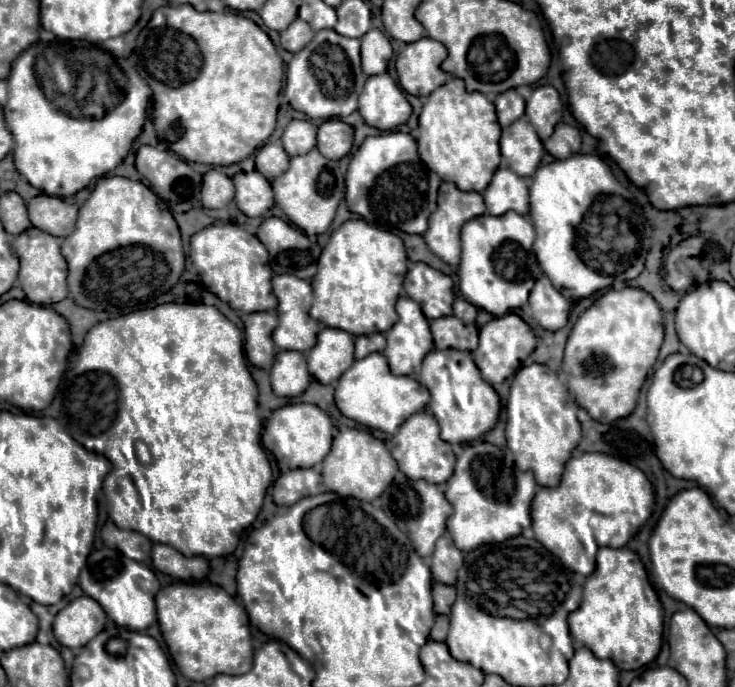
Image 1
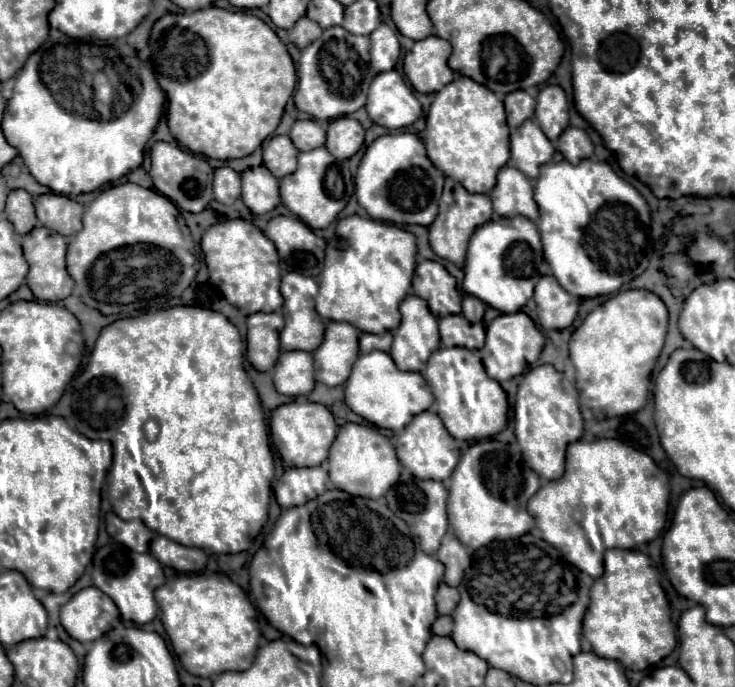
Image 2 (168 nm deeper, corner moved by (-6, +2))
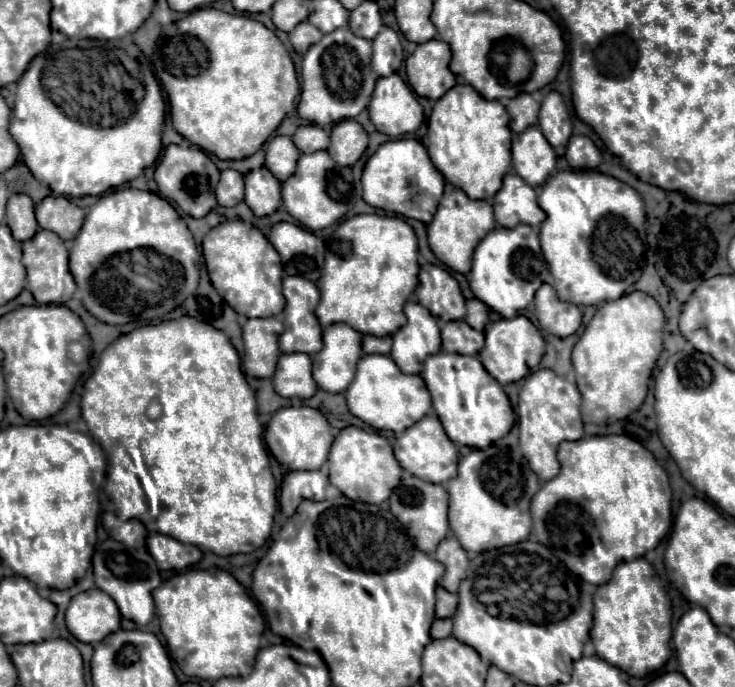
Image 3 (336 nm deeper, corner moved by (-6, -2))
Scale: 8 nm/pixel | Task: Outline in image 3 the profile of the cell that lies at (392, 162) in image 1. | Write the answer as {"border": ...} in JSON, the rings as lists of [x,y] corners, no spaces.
{"border":[[[400,138],[384,142],[368,158],[362,172],[362,188],[366,204],[428,224],[432,222],[432,214],[436,214],[436,206],[444,190],[444,176],[436,170],[436,166],[432,166],[426,148],[418,140]]]}

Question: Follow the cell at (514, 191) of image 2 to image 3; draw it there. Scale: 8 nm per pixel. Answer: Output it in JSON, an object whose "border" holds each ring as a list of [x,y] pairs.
{"border":[[[506,174],[500,192],[492,200],[494,218],[500,226],[512,228],[520,222],[538,226],[544,220],[544,210],[536,202],[536,192],[518,174]]]}

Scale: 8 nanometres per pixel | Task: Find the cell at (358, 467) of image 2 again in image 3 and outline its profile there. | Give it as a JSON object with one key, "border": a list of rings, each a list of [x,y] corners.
{"border":[[[348,426],[340,430],[340,434],[336,436],[330,448],[328,468],[330,468],[330,482],[344,496],[352,500],[362,500],[368,504],[382,504],[384,500],[388,500],[388,496],[398,486],[402,476],[402,468],[396,462],[388,440],[378,432],[368,432],[356,426]]]}

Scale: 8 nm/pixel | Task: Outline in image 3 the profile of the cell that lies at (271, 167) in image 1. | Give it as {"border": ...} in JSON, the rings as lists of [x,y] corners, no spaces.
{"border":[[[274,136],[266,146],[266,166],[280,182],[292,176],[292,170],[296,170],[298,156],[300,152],[288,136]]]}

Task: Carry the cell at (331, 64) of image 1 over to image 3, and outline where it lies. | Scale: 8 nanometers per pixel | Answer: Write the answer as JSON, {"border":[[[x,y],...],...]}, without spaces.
{"border":[[[348,28],[326,34],[316,46],[304,54],[302,62],[302,94],[298,102],[300,118],[326,126],[346,118],[356,118],[370,100],[378,74],[370,68],[372,42],[354,36]]]}

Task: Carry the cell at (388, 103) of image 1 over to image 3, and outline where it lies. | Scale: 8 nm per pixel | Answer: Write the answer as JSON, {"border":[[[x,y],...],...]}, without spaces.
{"border":[[[398,74],[378,78],[368,114],[376,130],[392,138],[416,132],[424,120],[420,102]]]}

